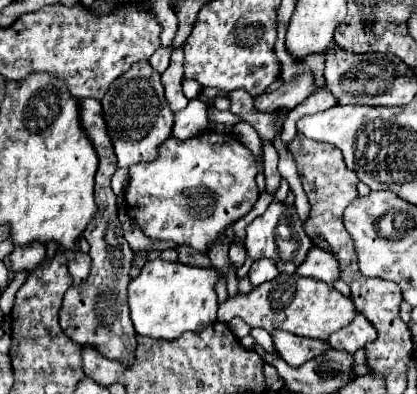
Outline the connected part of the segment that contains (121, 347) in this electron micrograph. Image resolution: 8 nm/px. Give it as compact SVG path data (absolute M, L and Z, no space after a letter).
M93 98L81 100L81 124L87 130L99 156L99 170L95 176L97 212L83 232L85 240L91 246L89 250L91 272L87 282L73 286L65 292L63 306L59 310L59 324L73 342L95 348L105 358L117 360L125 368L129 368L135 360L135 348L137 348L137 334L133 332L133 322L129 318L129 308L127 308L127 286L129 286L133 250L123 238L121 224L117 220L117 200L111 190L111 176L117 168L117 158L113 152L113 142L107 132L107 124L103 120L103 108L99 100Z

